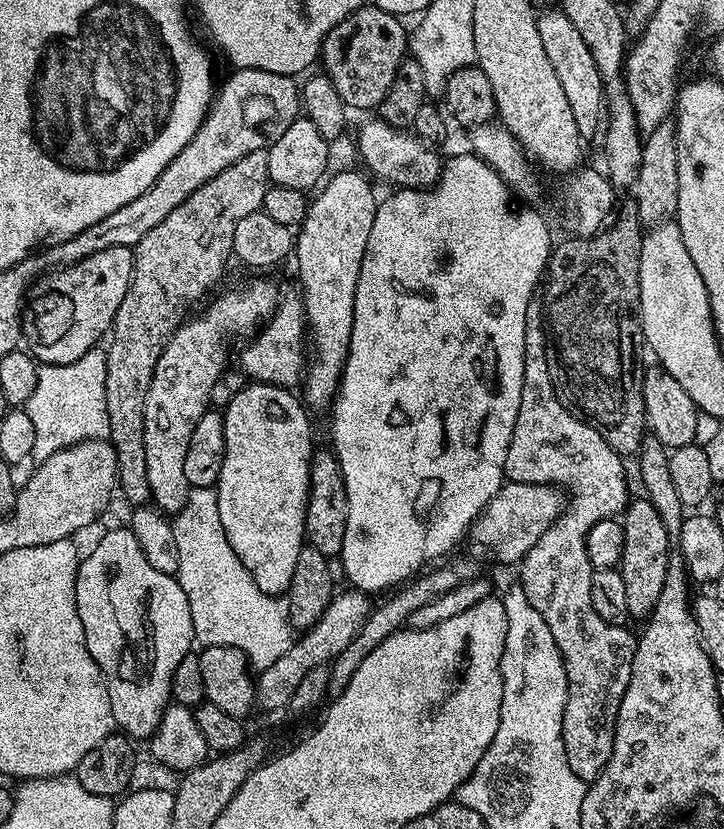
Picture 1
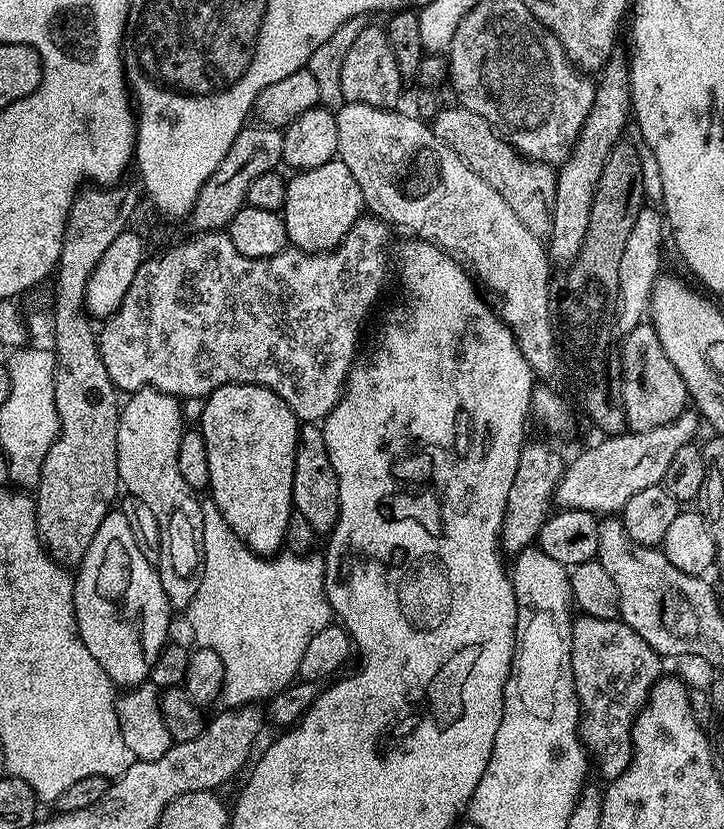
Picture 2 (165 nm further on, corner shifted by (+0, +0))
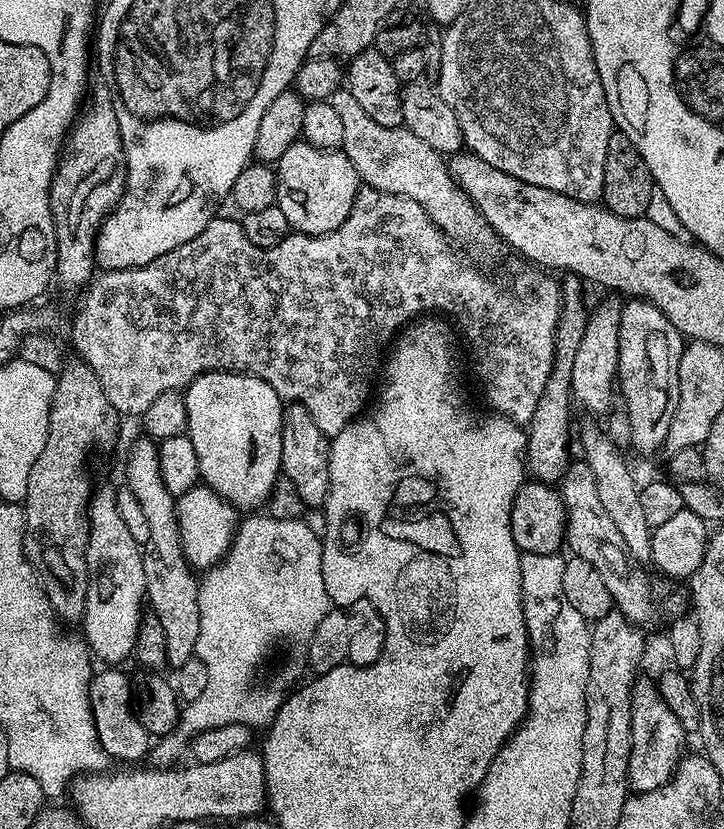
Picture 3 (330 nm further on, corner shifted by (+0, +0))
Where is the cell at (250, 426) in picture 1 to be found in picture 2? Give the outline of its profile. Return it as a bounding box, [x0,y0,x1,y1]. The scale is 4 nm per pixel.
[198,384,300,557]

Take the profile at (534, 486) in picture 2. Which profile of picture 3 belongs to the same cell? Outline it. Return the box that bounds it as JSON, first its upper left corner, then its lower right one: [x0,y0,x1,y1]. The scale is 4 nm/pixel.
[525,358,574,483]

